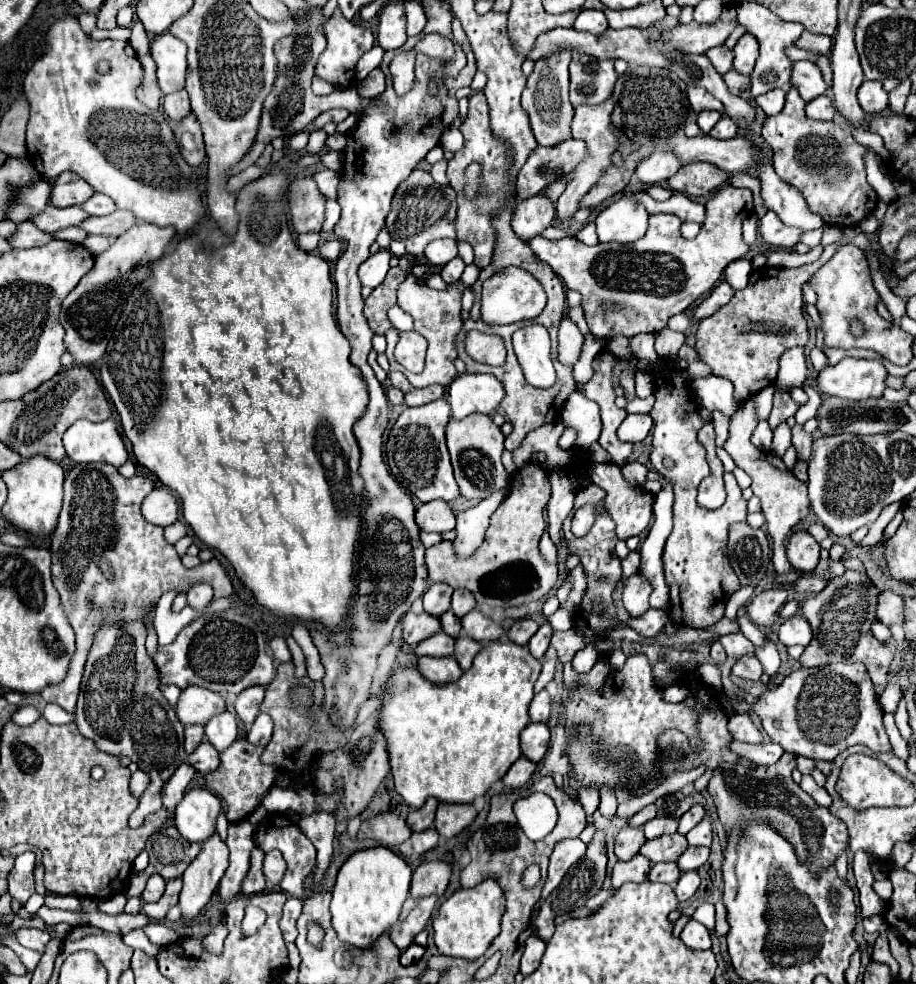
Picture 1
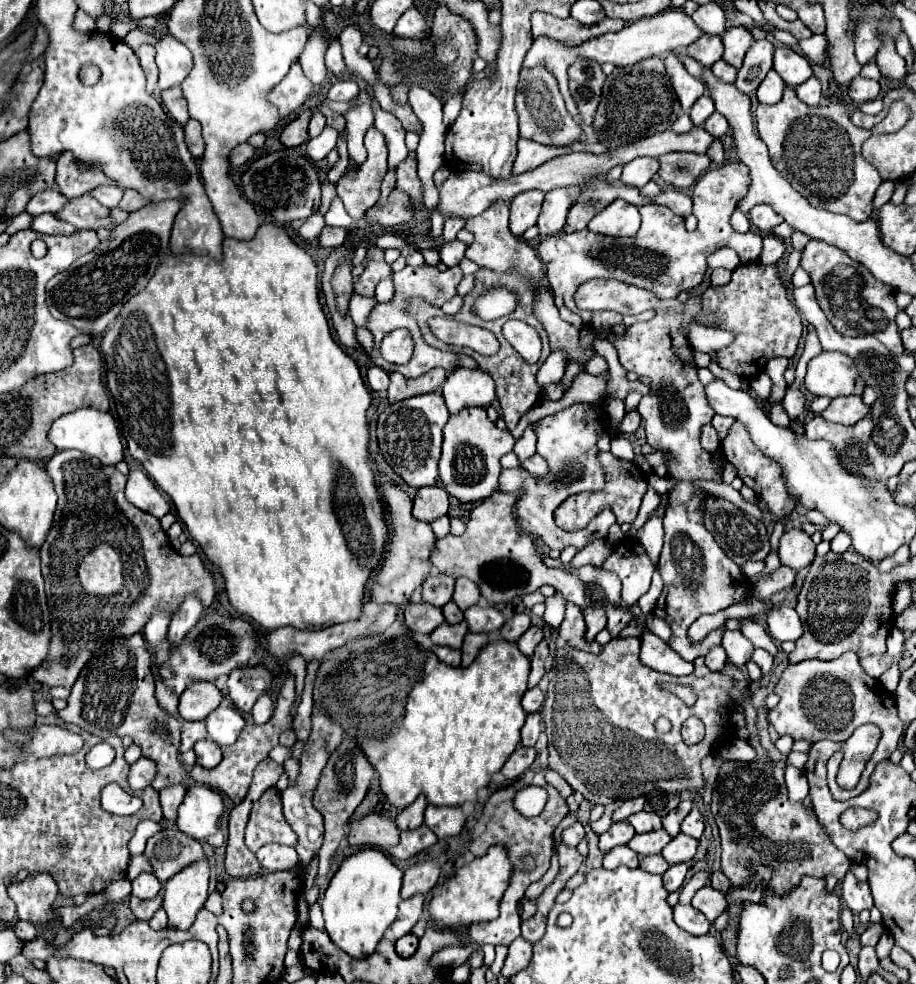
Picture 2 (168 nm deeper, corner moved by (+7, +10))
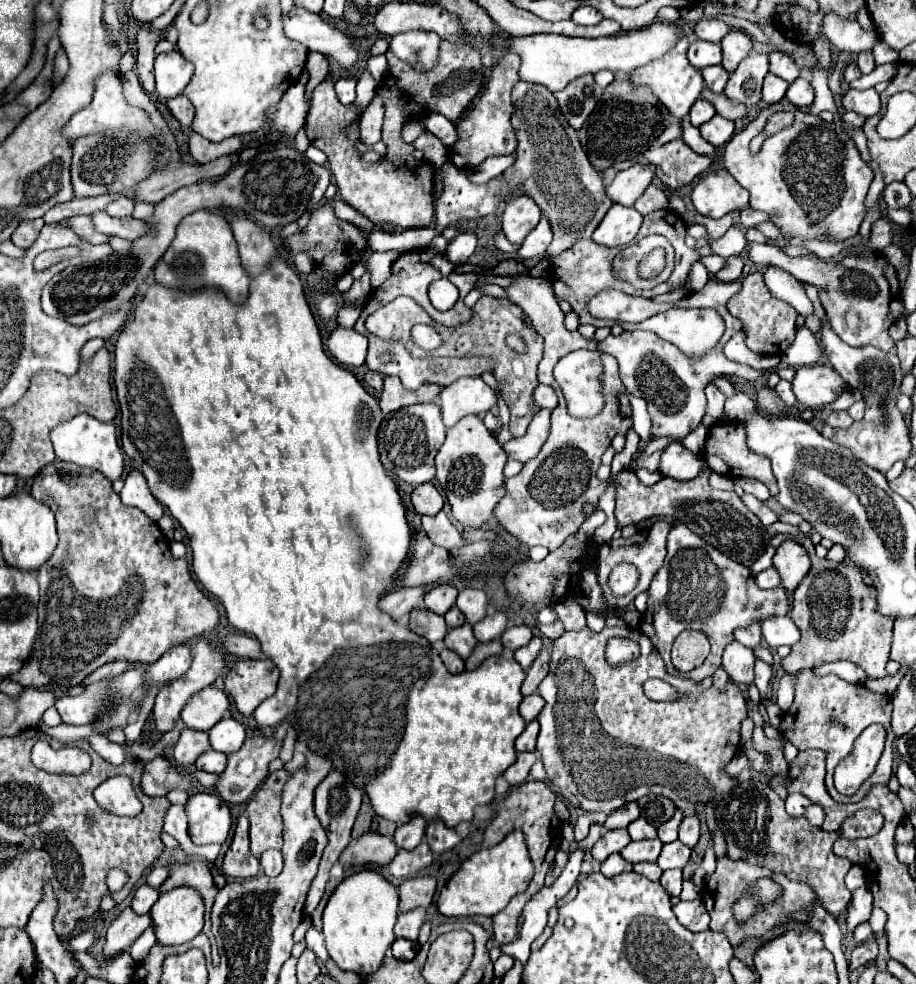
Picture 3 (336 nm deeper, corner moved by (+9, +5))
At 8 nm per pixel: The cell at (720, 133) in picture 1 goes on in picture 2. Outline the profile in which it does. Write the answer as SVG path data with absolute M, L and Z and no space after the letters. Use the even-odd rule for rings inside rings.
M719 112L711 114L703 126L705 126L705 130L707 130L707 132L711 132L711 134L713 134L713 136L717 136L717 138L723 138L723 136L725 136L725 132L729 130L729 122L727 122L727 120L725 120L725 116L721 116Z

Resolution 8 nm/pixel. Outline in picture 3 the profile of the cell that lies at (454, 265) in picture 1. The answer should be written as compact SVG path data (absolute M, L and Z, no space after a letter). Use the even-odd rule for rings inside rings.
M463 231L451 241L445 255L449 257L451 263L459 265L459 263L465 263L475 253L475 249L477 249L477 235L471 231Z

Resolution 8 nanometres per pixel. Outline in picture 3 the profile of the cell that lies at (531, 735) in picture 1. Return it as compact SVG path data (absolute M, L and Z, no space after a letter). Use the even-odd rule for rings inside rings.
M531 721L531 723L525 727L525 731L517 737L515 749L517 749L517 751L535 751L537 735L539 735L539 723L537 723L537 721Z

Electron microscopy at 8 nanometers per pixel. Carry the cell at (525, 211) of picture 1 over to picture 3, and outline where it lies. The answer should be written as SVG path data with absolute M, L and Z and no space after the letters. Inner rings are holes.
M511 197L503 211L503 233L513 245L521 245L523 237L537 227L539 219L541 211L531 197Z

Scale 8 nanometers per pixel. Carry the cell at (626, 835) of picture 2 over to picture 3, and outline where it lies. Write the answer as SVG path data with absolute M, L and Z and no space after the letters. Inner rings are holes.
M615 829L615 831L603 831L601 839L593 845L591 855L597 861L605 861L611 853L619 853L623 847L627 847L631 843L631 837L627 833L627 829Z

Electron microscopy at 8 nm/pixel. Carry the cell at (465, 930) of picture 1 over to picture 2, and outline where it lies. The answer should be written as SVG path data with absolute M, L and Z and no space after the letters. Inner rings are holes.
M491 846L483 858L455 870L429 902L429 914L439 928L469 928L471 924L491 922L499 916L499 902L509 886L511 864L503 846Z

